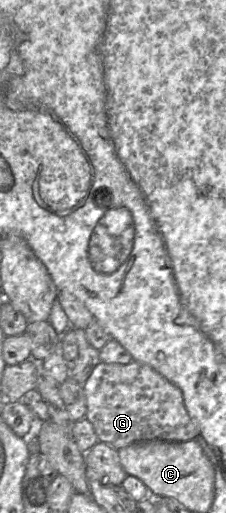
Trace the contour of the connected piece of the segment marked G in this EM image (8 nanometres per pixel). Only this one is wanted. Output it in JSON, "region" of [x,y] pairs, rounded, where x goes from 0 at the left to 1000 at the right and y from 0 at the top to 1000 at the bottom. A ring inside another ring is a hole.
{"region":[[[442,706],[367,749],[381,817],[412,828],[442,862],[527,879],[588,864],[712,858],[810,862],[885,850],[841,813],[805,762],[646,710]]]}

